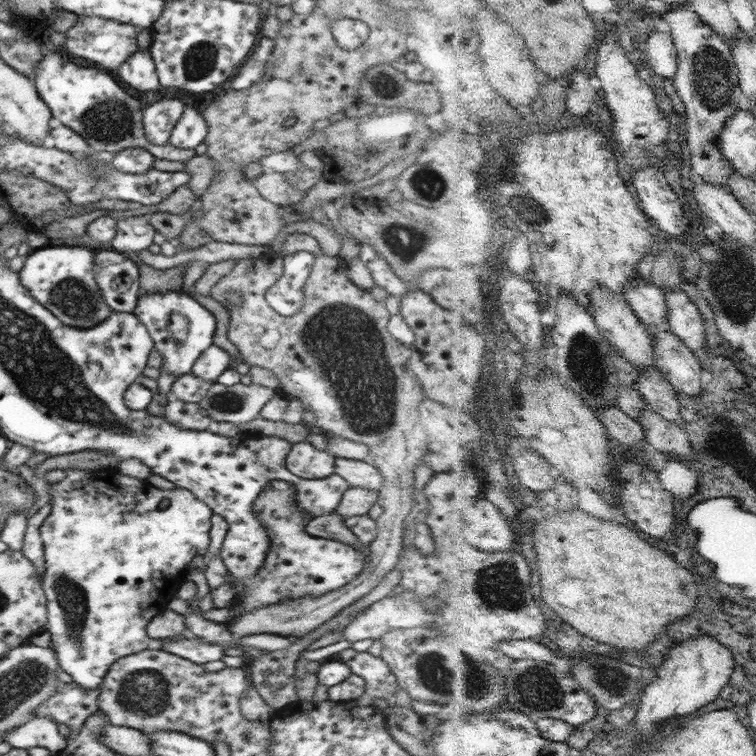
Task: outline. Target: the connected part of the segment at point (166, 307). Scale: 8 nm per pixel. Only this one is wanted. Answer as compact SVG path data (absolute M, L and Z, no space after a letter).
M182 290L142 294L133 313L146 325L146 331L154 341L154 351L158 351L163 357L160 372L168 371L178 377L190 373L196 360L212 344L216 330L214 314Z

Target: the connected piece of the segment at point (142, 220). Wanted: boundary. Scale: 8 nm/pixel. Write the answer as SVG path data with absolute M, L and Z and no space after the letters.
M147 215L132 216L117 222L117 231L109 249L134 257L141 250L146 250L148 246L154 244L157 230L148 219Z

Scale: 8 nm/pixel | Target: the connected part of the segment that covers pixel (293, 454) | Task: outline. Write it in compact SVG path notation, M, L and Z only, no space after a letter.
M302 441L292 445L286 457L286 467L300 478L319 479L334 473L335 460L334 454Z

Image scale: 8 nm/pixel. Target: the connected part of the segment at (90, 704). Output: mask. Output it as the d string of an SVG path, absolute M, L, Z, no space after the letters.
M62 683L60 689L55 689L54 695L34 709L34 717L46 718L46 716L50 716L56 722L68 725L70 733L66 736L72 739L80 731L84 721L99 710L98 694L99 689L84 691L77 685Z

